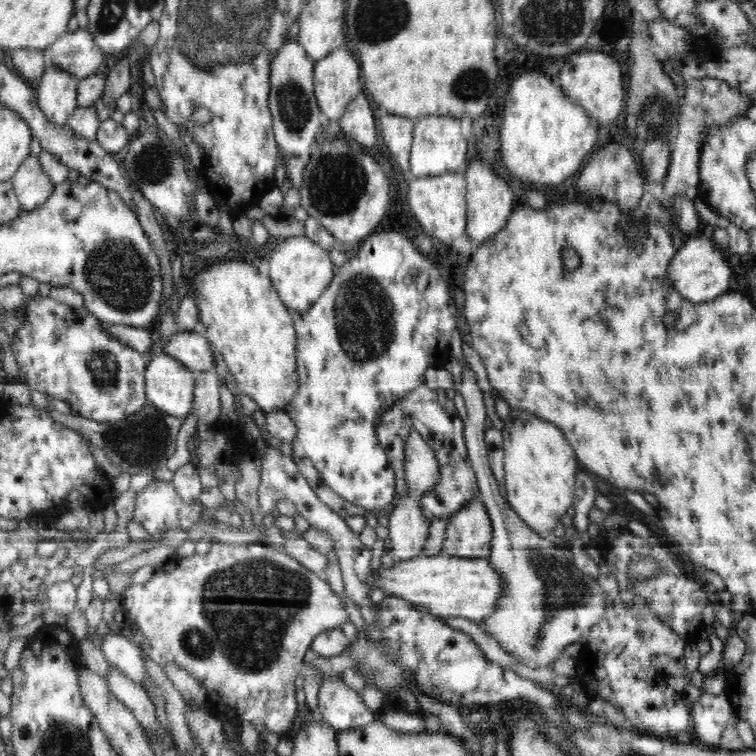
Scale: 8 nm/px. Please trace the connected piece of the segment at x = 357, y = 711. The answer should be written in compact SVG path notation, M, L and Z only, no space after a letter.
M340 675L326 676L323 678L318 691L317 708L322 714L322 721L330 724L336 732L345 731L353 728L368 726L377 718L376 714L366 706L361 694L356 693Z

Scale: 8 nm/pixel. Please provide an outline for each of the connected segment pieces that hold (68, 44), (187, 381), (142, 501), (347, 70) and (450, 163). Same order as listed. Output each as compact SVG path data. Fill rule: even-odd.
M80 28L60 36L45 55L52 67L62 67L80 80L97 72L106 54L98 48L90 31Z
M162 352L148 359L144 373L148 403L172 416L192 413L195 371Z
M156 479L137 495L134 521L141 522L150 535L178 529L189 531L205 509L199 502L184 502L172 481Z
M346 44L335 48L332 52L329 52L326 56L315 62L314 93L317 103L320 110L335 124L344 114L348 103L354 100L365 88L365 86L362 86L362 81L360 82L360 73L359 59Z
M442 115L421 116L415 120L409 171L413 177L463 173L467 167L468 148L466 146L467 140L462 135L462 124L459 118Z

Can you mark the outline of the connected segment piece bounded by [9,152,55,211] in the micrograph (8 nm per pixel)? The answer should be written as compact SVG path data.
M34 152L26 157L14 176L9 179L17 199L26 211L33 211L42 206L55 188Z

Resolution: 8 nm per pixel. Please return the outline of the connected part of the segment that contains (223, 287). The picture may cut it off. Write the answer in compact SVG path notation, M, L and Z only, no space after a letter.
M226 256L222 258L222 260L219 259L204 263L202 268L198 268L198 270L196 270L196 275L194 276L193 288L196 291L195 299L196 302L198 302L199 320L201 320L201 324L204 326L204 335L207 337L211 346L214 346L214 348L216 348L216 350L218 350L218 352L220 352L224 357L229 371L233 374L237 382L238 392L244 392L244 394L253 398L262 411L276 409L283 409L285 411L285 406L290 402L290 399L293 399L298 388L295 324L290 310L286 309L286 305L284 305L282 300L280 300L280 295L276 293L276 289L274 289L270 277L260 275L258 269L252 266L252 264L248 264L244 259L227 258Z

